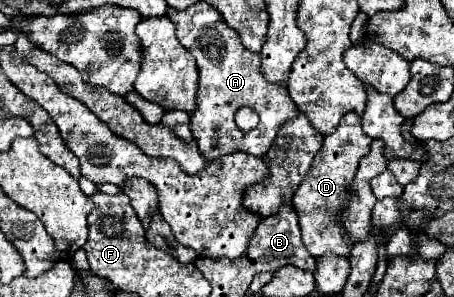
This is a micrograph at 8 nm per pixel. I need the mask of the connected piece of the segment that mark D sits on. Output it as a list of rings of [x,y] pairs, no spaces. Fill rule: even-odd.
[[[349,112],[341,118],[341,124],[325,136],[321,150],[317,152],[307,176],[293,194],[293,206],[299,216],[303,244],[313,258],[319,258],[327,252],[337,256],[349,256],[353,242],[347,242],[349,232],[341,224],[341,212],[349,202],[349,184],[355,178],[359,160],[369,154],[373,138],[369,138],[361,128],[361,118],[357,112]]]

